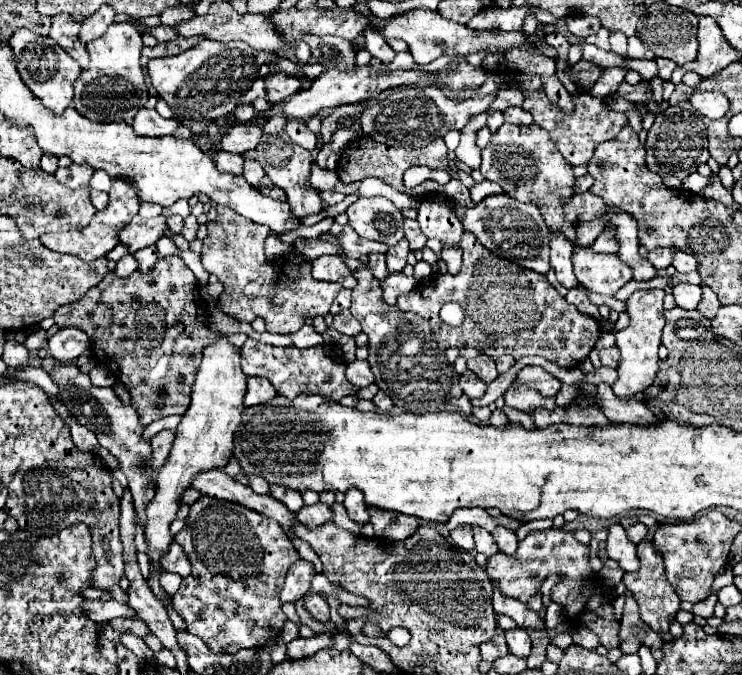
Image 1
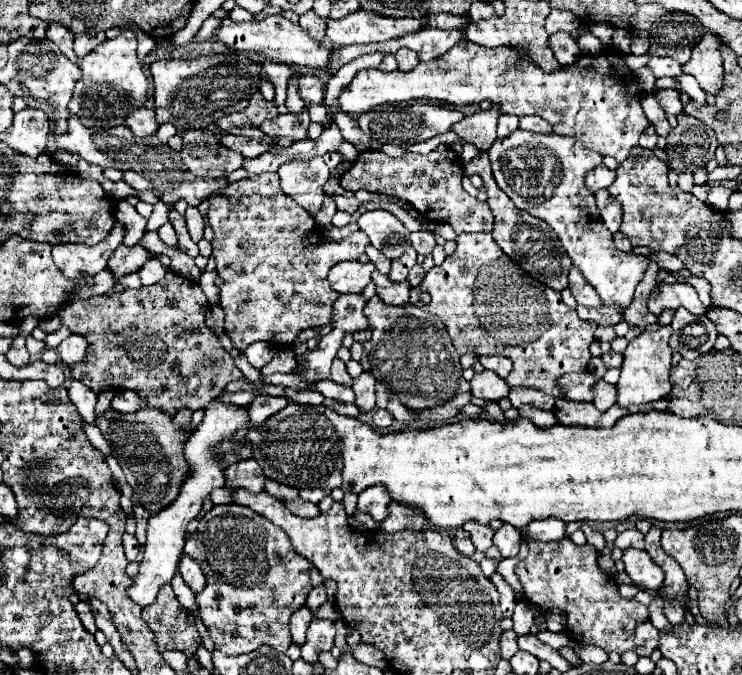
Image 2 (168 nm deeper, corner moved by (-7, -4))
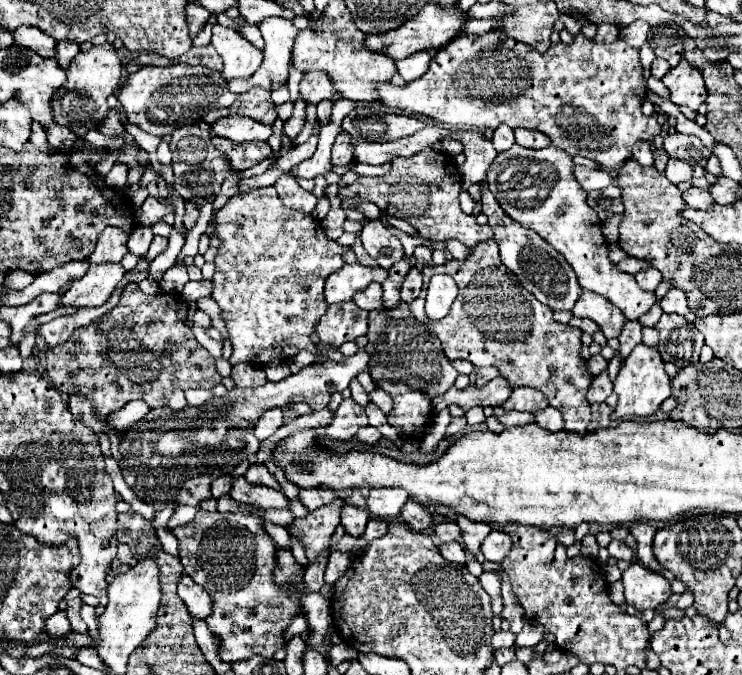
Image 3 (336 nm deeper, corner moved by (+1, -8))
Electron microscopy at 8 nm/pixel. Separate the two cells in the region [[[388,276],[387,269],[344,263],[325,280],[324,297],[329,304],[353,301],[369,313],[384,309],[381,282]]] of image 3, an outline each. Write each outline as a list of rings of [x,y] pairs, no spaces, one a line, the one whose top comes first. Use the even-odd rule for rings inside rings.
[[[344,263],[342,268],[332,272],[325,280],[324,297],[329,304],[352,301],[357,292],[361,292],[372,282],[381,283],[388,276],[387,269],[359,264]]]
[[[372,282],[364,290],[357,292],[352,298],[352,301],[362,308],[362,310],[369,313],[383,310],[385,306],[381,283]]]

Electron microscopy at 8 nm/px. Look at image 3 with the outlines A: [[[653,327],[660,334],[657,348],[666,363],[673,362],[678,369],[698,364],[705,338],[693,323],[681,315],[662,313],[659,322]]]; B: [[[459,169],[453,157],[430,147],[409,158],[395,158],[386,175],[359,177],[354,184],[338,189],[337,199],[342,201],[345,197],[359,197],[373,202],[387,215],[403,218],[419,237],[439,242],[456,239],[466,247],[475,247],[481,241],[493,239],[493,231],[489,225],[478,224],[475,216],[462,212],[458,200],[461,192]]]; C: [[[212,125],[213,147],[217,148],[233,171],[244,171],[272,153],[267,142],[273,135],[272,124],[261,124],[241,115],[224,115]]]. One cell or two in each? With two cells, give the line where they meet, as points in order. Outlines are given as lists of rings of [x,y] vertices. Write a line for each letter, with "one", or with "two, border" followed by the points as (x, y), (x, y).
A: one
B: one
C: two, border (213, 135), (227, 137), (233, 142), (238, 143), (259, 140), (266, 142)

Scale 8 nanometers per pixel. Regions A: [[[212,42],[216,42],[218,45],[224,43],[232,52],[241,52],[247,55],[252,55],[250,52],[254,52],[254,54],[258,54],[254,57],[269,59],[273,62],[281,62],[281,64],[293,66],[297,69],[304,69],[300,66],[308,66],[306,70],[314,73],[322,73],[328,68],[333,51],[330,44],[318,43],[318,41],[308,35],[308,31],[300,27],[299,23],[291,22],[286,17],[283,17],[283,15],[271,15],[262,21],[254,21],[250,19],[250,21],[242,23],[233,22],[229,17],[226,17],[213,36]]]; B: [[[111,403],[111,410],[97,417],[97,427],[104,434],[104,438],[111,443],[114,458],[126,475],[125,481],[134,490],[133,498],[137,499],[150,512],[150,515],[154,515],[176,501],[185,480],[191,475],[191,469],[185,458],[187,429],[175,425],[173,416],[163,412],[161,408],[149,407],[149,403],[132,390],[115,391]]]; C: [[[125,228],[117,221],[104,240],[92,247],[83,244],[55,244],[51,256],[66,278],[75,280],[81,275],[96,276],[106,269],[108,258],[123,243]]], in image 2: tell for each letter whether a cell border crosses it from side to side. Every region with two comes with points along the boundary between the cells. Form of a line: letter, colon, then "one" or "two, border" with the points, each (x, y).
A: one
B: two, border (148, 407), (146, 406), (129, 413), (110, 410)
C: one

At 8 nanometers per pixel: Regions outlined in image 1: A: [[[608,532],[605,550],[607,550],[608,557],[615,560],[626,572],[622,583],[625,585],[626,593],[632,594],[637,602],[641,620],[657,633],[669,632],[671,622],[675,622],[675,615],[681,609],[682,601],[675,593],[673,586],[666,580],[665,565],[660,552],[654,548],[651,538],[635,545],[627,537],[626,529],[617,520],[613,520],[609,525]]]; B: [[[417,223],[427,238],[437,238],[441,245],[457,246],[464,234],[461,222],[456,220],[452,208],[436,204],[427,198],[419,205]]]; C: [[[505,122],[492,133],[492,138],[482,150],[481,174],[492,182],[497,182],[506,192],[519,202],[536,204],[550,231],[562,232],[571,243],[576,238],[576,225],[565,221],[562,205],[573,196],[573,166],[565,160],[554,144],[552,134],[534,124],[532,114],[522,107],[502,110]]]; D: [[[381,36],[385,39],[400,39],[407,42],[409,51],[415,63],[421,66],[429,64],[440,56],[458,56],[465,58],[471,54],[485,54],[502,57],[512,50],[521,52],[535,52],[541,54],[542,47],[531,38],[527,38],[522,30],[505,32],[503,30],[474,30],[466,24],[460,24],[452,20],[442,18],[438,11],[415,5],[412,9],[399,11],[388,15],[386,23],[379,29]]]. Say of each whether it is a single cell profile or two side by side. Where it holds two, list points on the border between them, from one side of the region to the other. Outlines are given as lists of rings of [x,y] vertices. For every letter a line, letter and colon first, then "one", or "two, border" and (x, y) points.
A: two, border (636, 545), (639, 565), (636, 570), (626, 573)
B: one
C: two, border (505, 122), (519, 124), (533, 124)
D: one

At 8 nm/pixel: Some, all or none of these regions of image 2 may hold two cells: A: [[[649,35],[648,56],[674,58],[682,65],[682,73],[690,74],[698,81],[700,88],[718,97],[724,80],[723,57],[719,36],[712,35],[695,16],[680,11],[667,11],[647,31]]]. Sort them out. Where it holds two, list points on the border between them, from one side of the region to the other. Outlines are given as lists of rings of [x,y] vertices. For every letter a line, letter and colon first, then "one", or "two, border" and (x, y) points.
A: two, border (707, 31), (691, 50), (690, 56), (682, 65)

